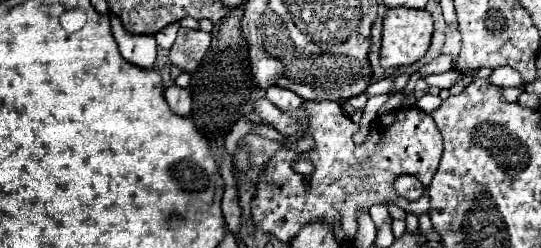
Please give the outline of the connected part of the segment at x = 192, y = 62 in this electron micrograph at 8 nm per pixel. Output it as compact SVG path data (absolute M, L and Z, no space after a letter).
M180 27L176 43L172 45L168 55L170 65L178 67L184 73L192 73L204 59L208 47L210 47L210 33Z

